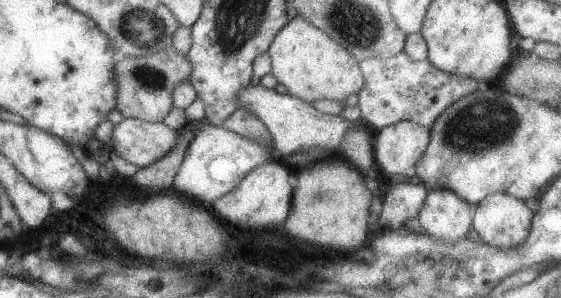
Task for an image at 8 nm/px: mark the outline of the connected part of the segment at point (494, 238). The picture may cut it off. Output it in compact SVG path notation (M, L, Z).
M505 193L487 195L475 205L471 226L484 243L499 248L521 244L531 229L533 204Z

